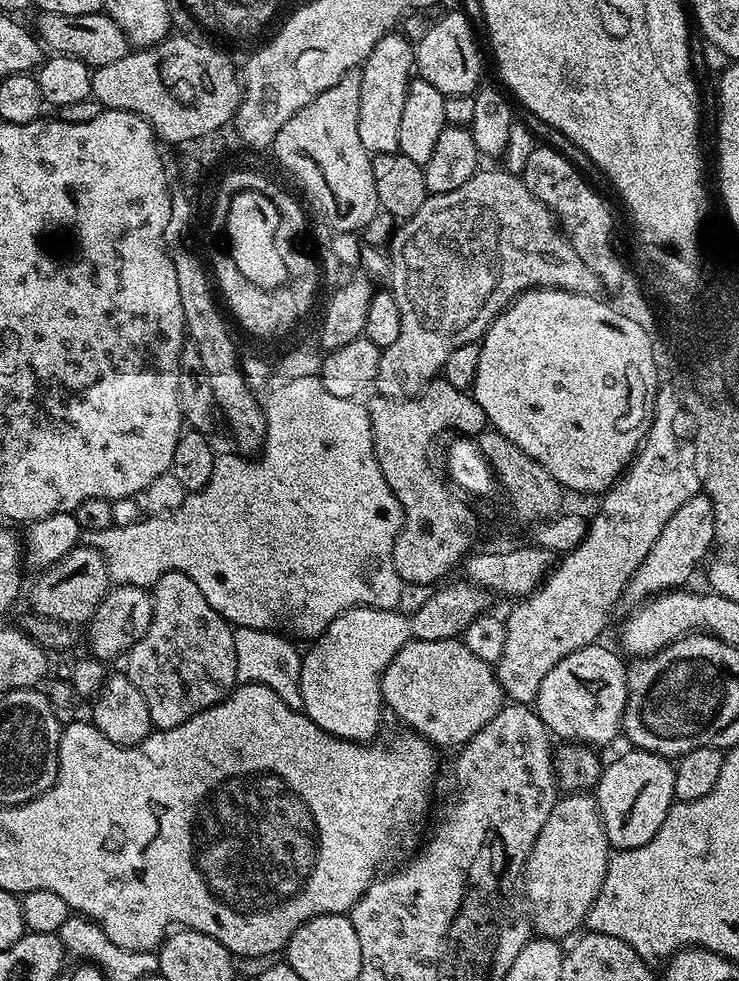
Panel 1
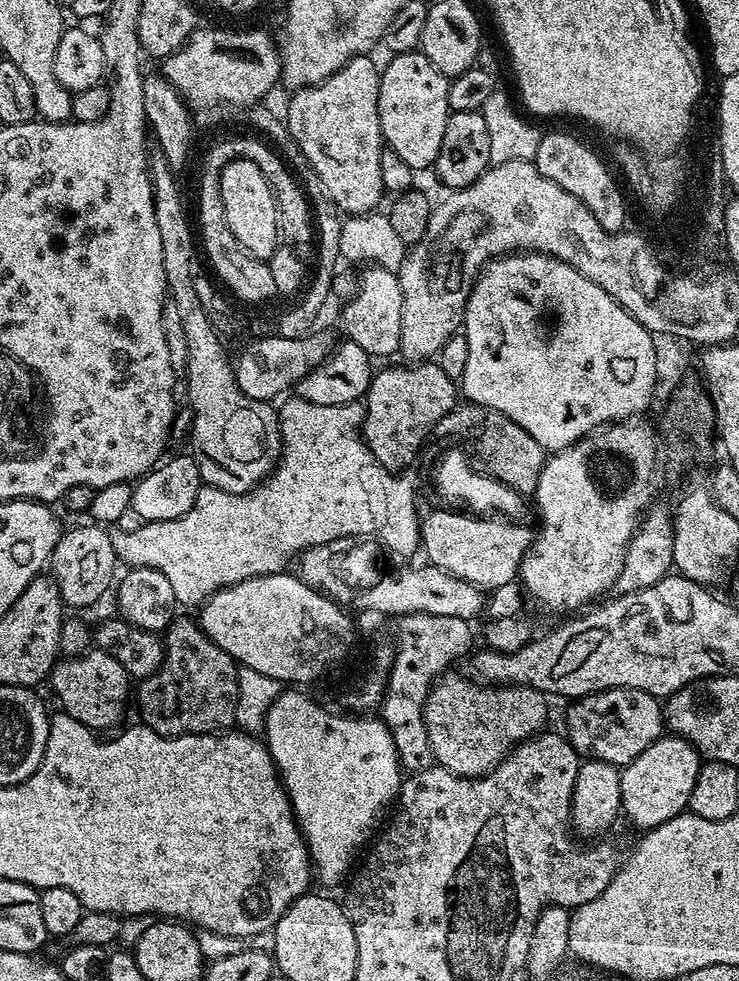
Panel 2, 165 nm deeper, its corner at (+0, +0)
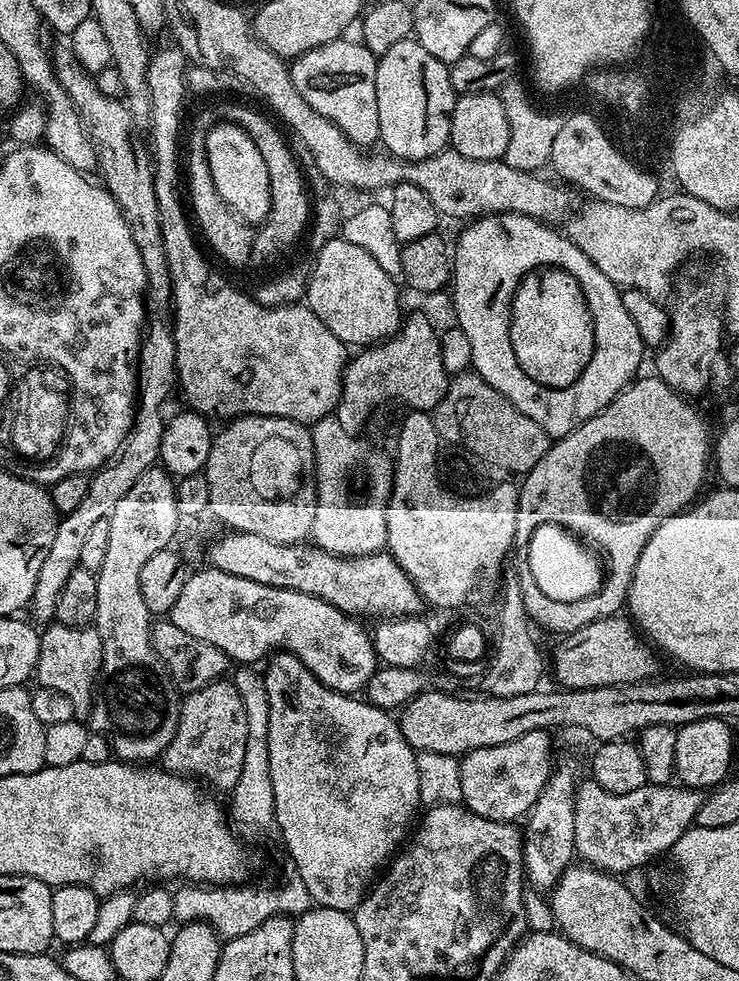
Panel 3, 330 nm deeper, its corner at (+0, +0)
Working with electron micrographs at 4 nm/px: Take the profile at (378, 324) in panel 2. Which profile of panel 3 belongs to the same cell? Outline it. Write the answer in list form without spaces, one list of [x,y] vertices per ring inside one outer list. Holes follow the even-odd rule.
[[[335,238],[325,243],[320,252],[315,253],[316,262],[311,265],[311,276],[308,279],[306,303],[326,326],[345,346],[360,344],[359,346],[371,346],[379,344],[381,340],[388,340],[402,323],[400,316],[400,292],[396,289],[397,281],[390,274],[378,266],[378,262],[359,246],[344,240]]]

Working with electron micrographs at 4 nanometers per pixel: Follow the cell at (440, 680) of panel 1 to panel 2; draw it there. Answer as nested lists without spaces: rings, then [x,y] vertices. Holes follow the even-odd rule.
[[[445,671],[435,679],[424,706],[426,732],[434,761],[439,767],[459,776],[484,776],[491,772],[517,744],[531,740],[545,731],[548,720],[549,697],[538,689],[523,684],[511,686],[481,686],[459,671]]]

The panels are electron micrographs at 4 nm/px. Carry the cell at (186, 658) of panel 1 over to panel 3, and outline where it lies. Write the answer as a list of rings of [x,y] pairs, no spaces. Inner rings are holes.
[[[227,679],[207,684],[181,699],[180,721],[174,738],[162,754],[162,767],[165,772],[191,774],[205,785],[232,790],[242,771],[246,736],[246,711],[234,684]]]

